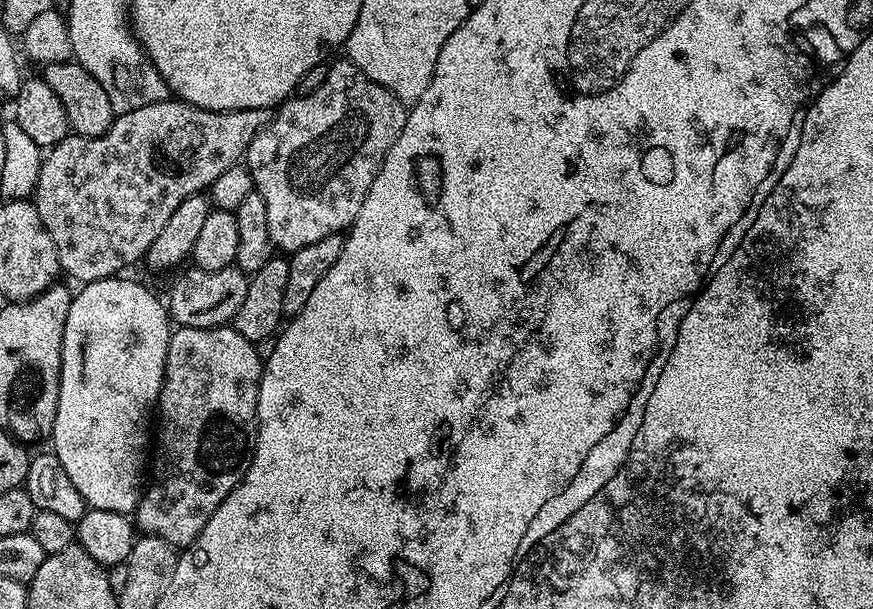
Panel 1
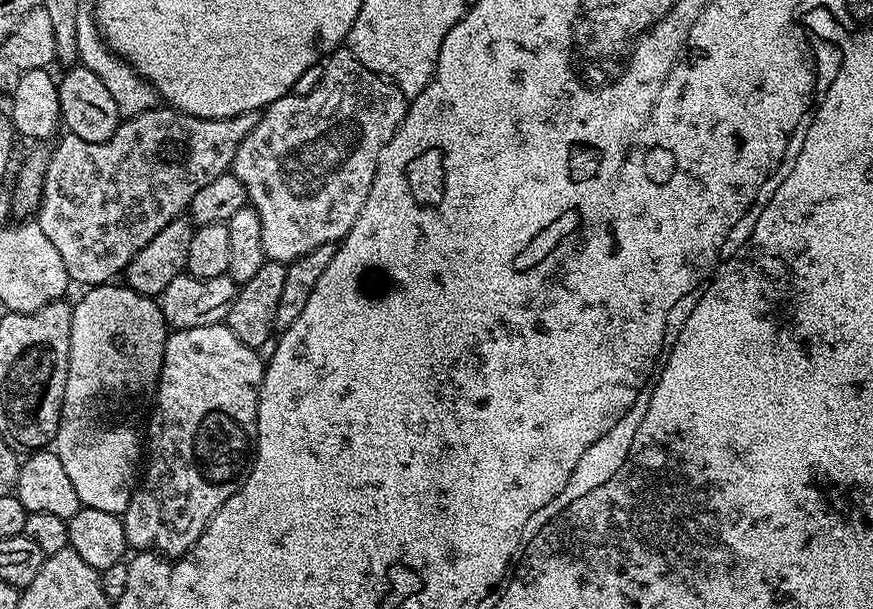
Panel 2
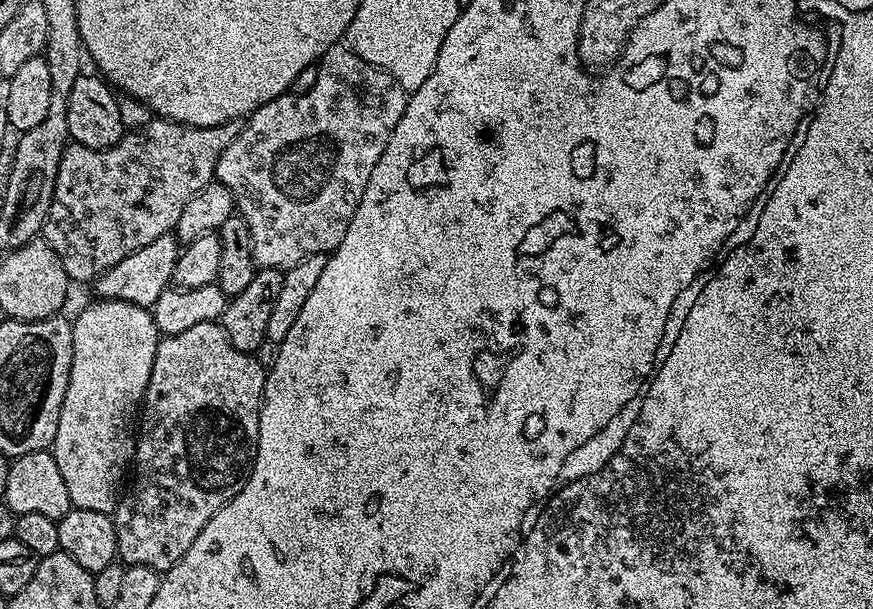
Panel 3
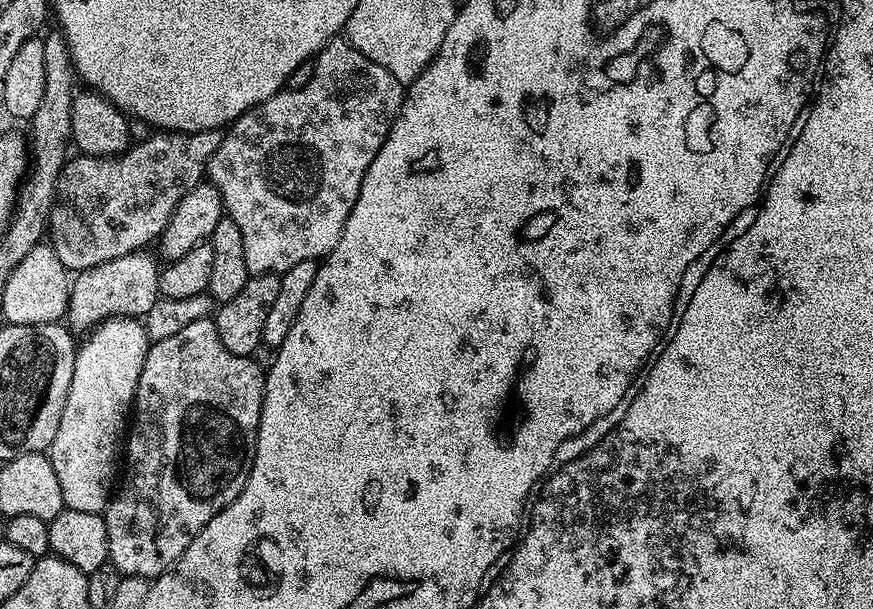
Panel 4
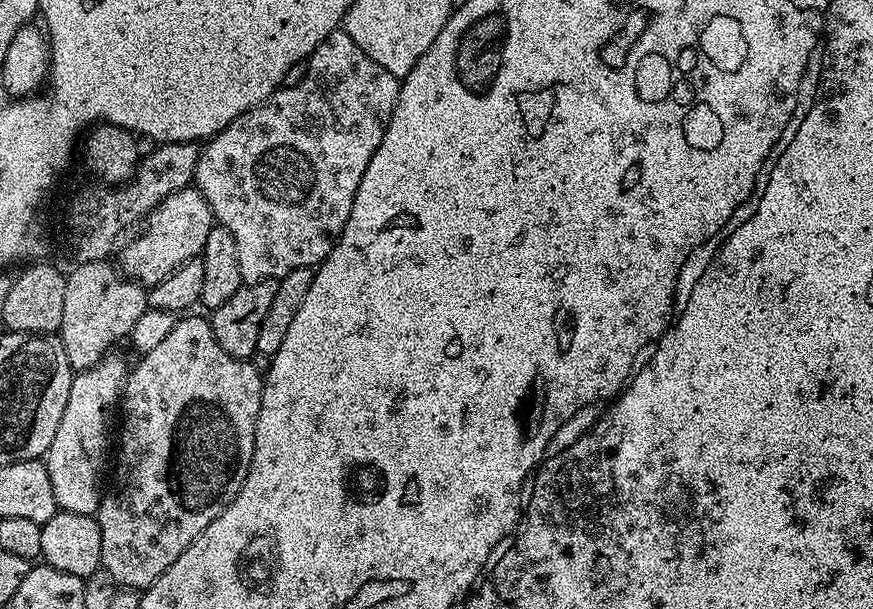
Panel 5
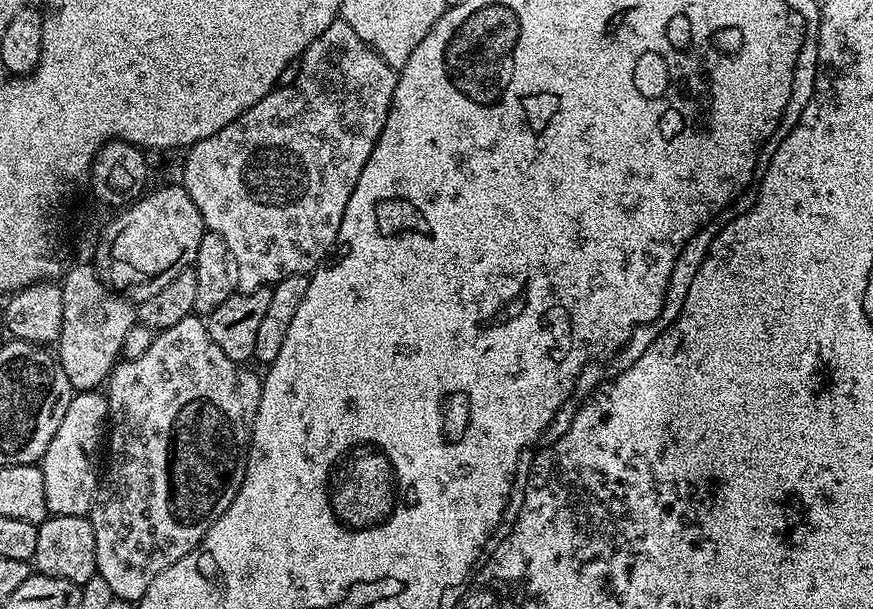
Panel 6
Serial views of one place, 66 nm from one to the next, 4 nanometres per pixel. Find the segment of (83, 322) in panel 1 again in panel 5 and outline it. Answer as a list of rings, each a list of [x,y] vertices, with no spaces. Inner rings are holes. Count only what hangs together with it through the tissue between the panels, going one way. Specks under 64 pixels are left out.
[[[105,355],[92,367],[73,375],[70,398],[66,402],[66,410],[62,410],[62,422],[58,422],[54,442],[50,442],[48,447],[46,463],[50,486],[54,486],[57,509],[65,512],[95,516],[100,508],[100,471],[108,456],[108,423],[112,420],[112,411],[115,408],[117,411],[130,371],[122,357],[112,355]]]

